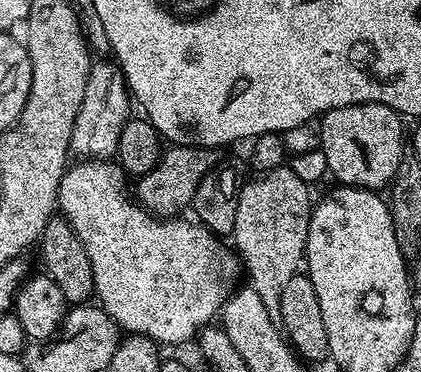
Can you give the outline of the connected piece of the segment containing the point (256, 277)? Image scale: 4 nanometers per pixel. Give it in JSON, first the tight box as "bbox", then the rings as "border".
{"bbox":[232,165,314,321],"border":[[[282,165],[250,178],[239,193],[239,209],[235,212],[232,246],[239,256],[240,266],[249,274],[248,286],[259,293],[267,313],[274,321],[280,320],[279,297],[291,277],[302,270],[307,245],[309,215],[314,200],[309,199],[310,184],[295,175],[289,165]]]}

